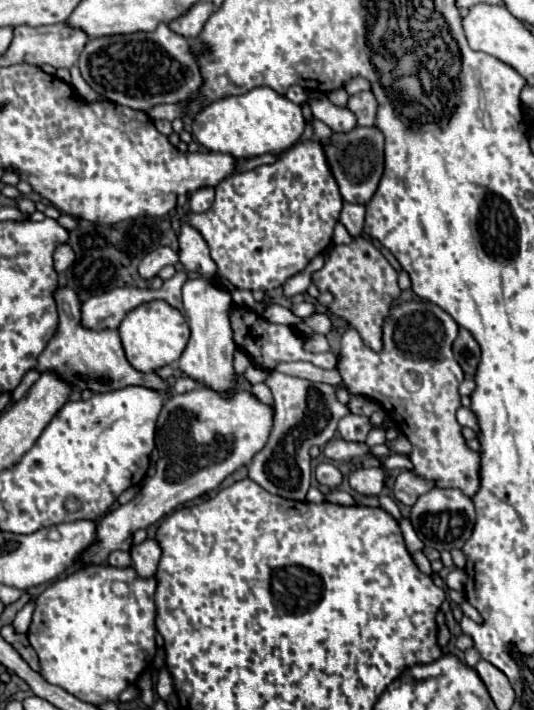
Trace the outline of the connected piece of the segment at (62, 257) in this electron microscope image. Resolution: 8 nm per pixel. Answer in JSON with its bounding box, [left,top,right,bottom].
[53,244,73,272]

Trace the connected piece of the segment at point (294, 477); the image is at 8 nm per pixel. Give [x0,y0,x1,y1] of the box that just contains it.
[249,372,349,500]

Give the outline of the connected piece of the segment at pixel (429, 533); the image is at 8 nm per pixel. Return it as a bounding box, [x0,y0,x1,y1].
[409,488,475,552]

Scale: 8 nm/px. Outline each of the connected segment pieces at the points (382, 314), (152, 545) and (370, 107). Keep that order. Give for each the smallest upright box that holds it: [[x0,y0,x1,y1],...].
[[311,236,401,352],[131,540,161,578],[349,92,377,126]]

